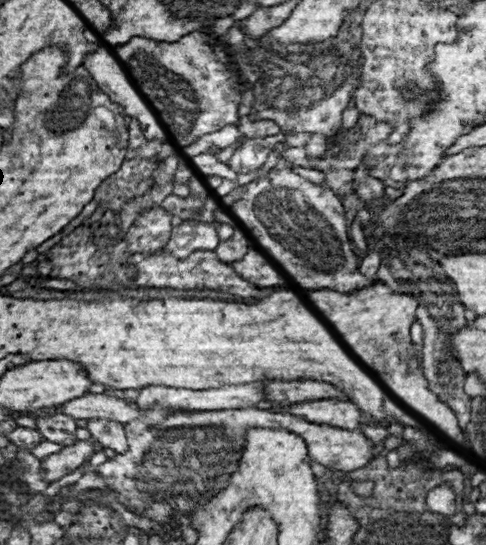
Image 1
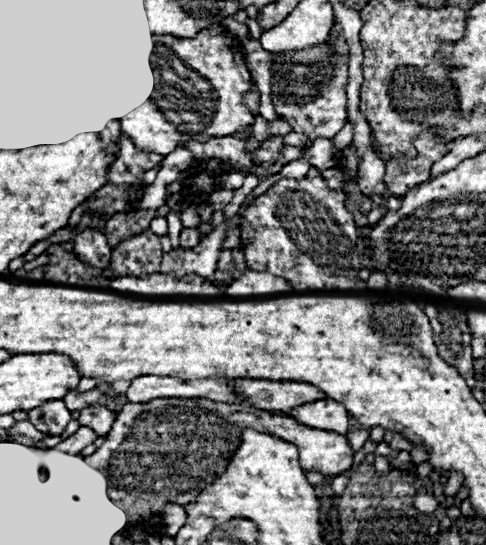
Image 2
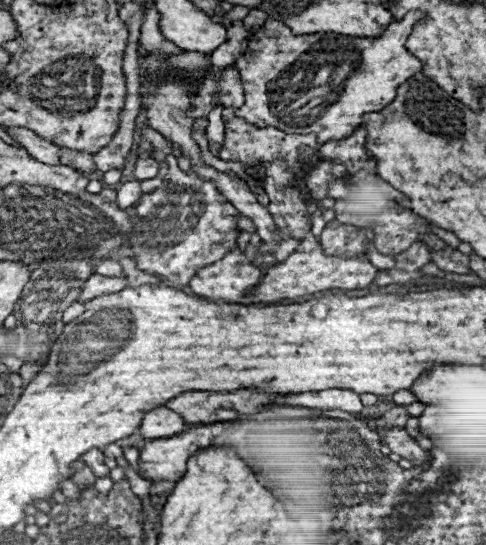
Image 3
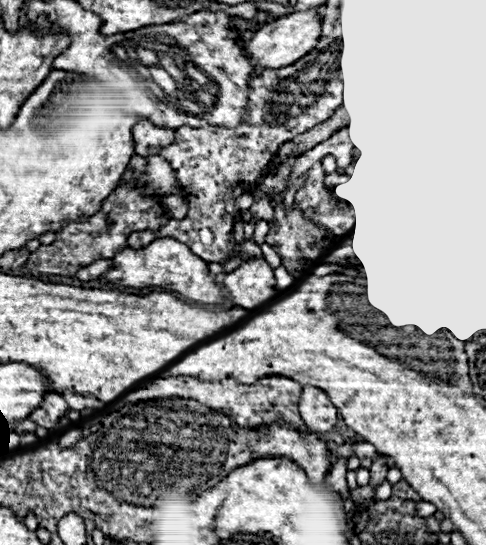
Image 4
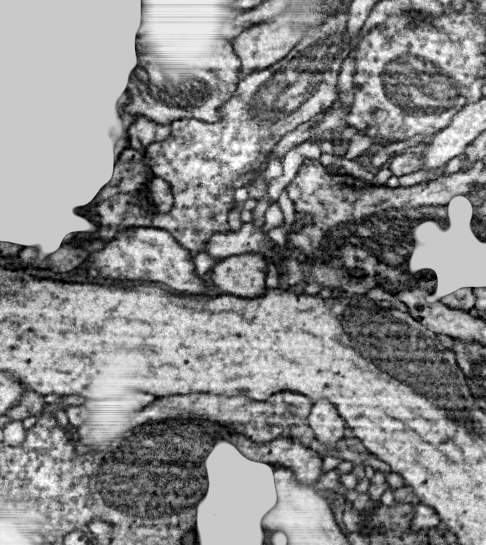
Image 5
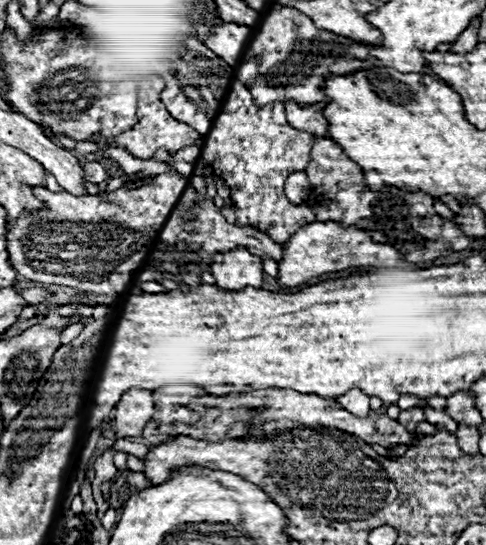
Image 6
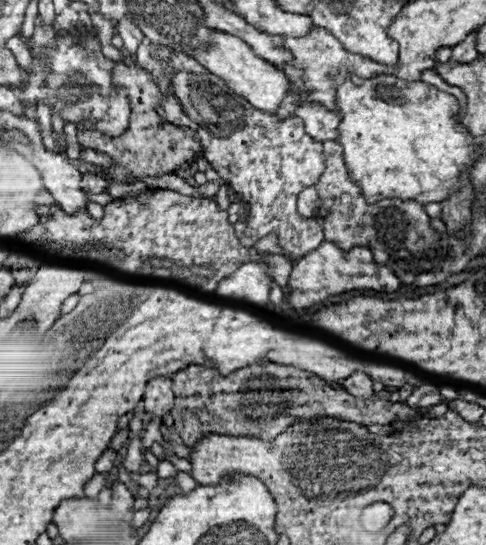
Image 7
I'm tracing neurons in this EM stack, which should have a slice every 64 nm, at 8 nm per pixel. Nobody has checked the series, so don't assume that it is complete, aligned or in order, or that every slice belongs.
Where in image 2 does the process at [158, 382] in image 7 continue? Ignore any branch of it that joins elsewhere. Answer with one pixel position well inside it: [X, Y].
[326, 415]

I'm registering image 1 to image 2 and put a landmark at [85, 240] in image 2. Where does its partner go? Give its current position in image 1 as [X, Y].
[101, 223]

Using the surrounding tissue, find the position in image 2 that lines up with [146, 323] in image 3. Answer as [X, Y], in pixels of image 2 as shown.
[340, 306]

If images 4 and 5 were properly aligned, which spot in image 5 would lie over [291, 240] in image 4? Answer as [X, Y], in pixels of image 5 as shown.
[290, 229]

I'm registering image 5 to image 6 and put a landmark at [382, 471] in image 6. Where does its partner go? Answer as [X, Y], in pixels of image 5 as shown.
[104, 463]

